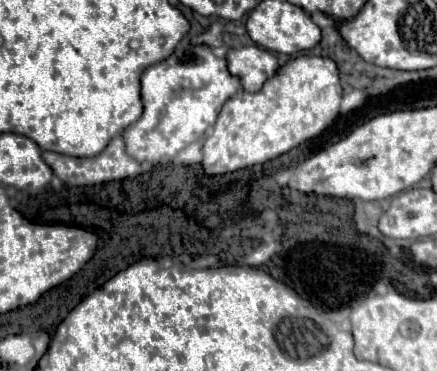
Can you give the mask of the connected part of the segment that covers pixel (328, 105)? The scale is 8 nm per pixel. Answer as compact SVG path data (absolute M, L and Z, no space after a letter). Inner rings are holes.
M301 56L283 66L267 84L251 94L237 92L229 98L203 142L201 166L205 174L227 174L273 160L291 148L321 134L339 114L341 84L333 60Z

